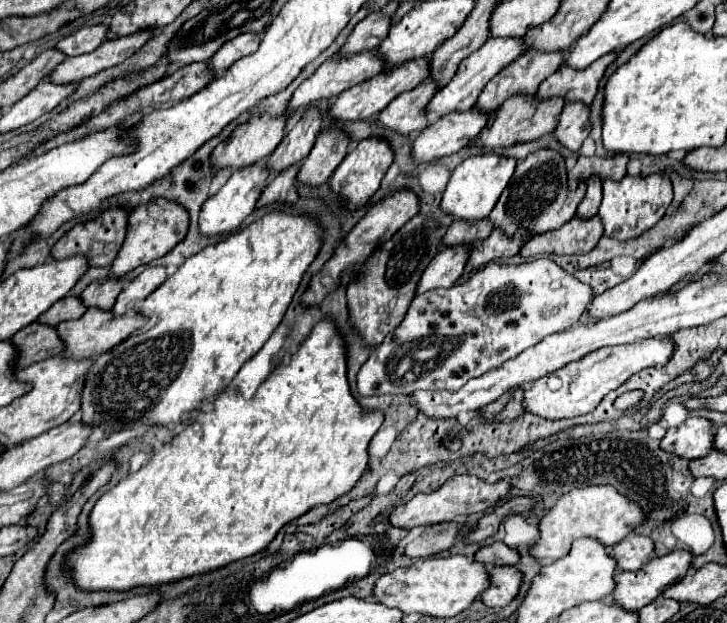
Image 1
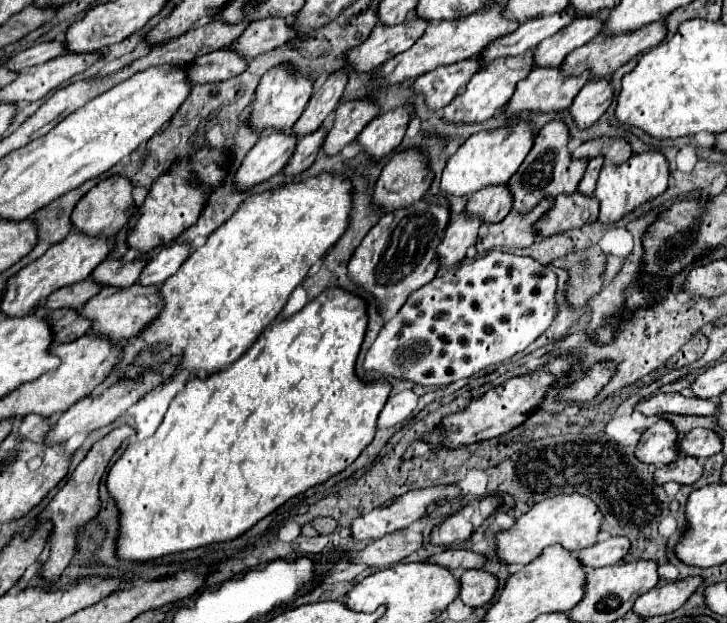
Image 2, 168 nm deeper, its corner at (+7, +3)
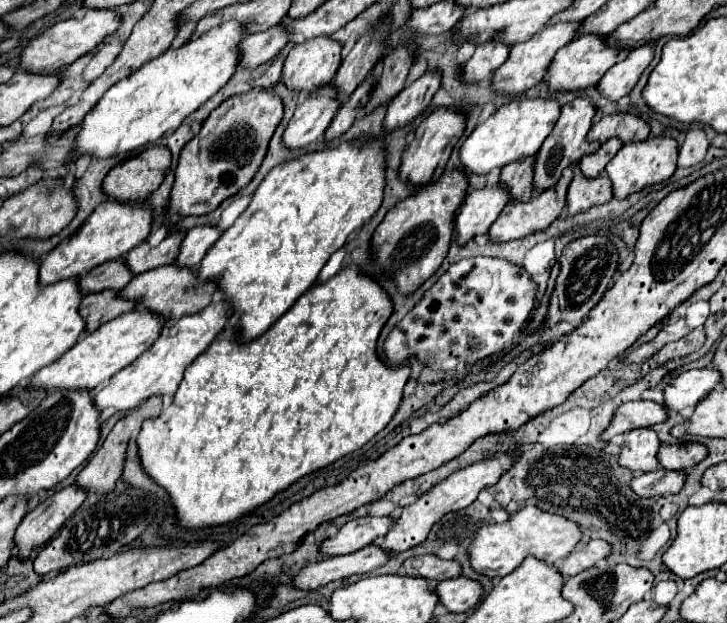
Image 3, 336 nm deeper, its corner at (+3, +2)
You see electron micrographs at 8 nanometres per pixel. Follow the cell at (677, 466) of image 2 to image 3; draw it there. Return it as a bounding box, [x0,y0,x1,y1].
[630,469,686,497]

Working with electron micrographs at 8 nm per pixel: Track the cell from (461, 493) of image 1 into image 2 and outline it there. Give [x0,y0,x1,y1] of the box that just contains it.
[352,486,460,542]

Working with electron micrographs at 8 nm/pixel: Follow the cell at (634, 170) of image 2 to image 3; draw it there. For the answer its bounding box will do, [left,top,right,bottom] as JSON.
[606,137,678,199]

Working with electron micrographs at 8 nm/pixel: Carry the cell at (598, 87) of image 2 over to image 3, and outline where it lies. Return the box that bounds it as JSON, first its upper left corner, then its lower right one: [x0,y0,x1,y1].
[596,45,654,101]

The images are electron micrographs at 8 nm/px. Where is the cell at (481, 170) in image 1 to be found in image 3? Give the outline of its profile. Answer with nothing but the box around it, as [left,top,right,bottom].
[460,99,560,175]

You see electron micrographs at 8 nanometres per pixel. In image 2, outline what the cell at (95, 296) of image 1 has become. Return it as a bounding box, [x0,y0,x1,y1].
[92,256,148,288]

